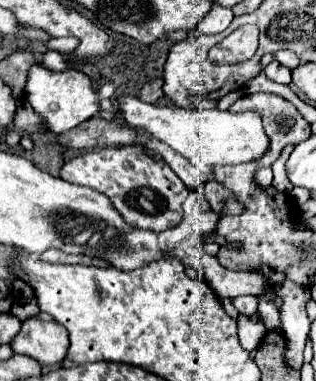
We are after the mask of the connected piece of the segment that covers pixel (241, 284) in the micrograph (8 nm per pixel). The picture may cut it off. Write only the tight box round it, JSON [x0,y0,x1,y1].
[203,254,269,298]

